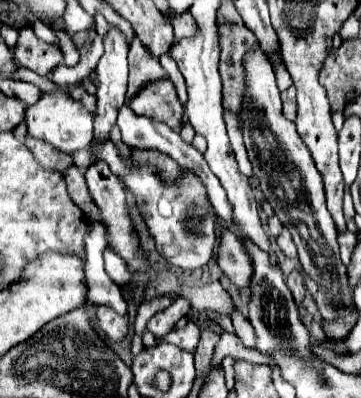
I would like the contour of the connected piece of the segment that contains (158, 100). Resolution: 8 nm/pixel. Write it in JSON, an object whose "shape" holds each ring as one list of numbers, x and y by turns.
{"shape":[[168,78,164,82,152,82,152,86,140,90,140,96,132,98,130,108,138,116,164,122,172,130,178,130,184,124,184,106,180,104,174,84]]}

